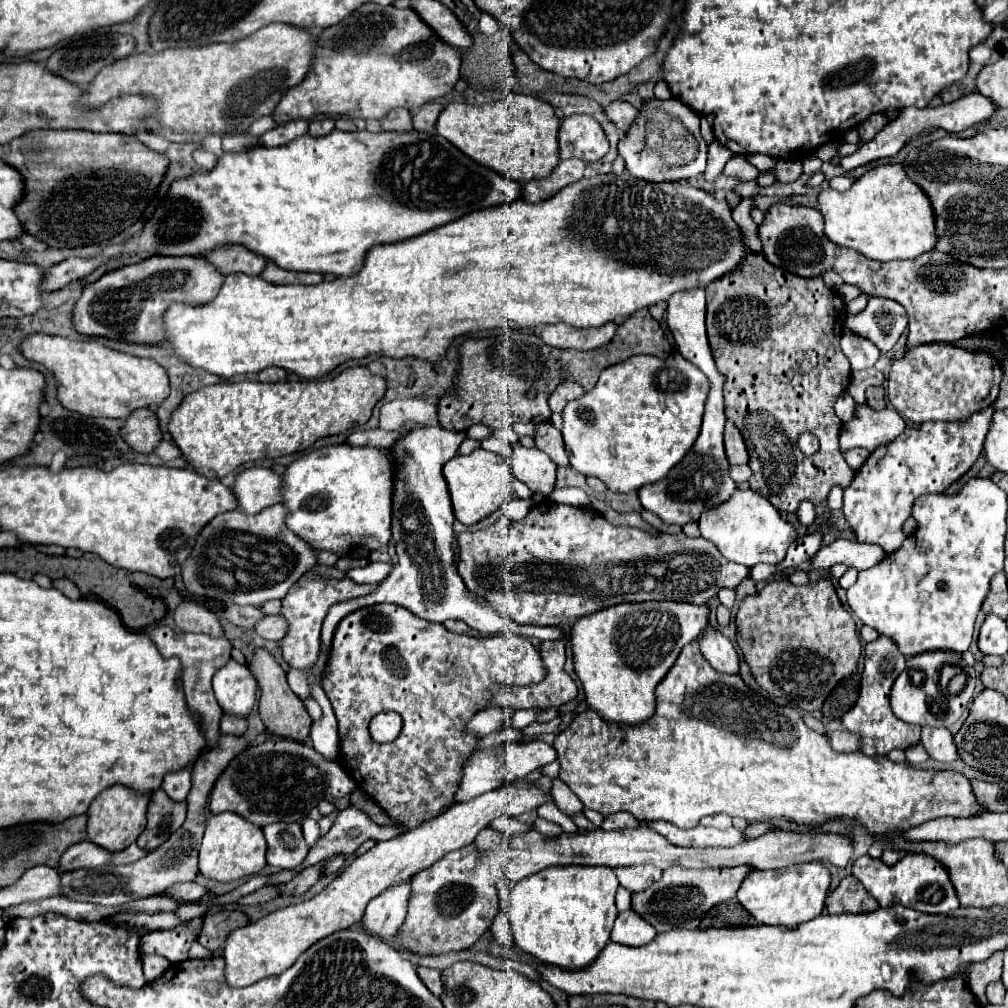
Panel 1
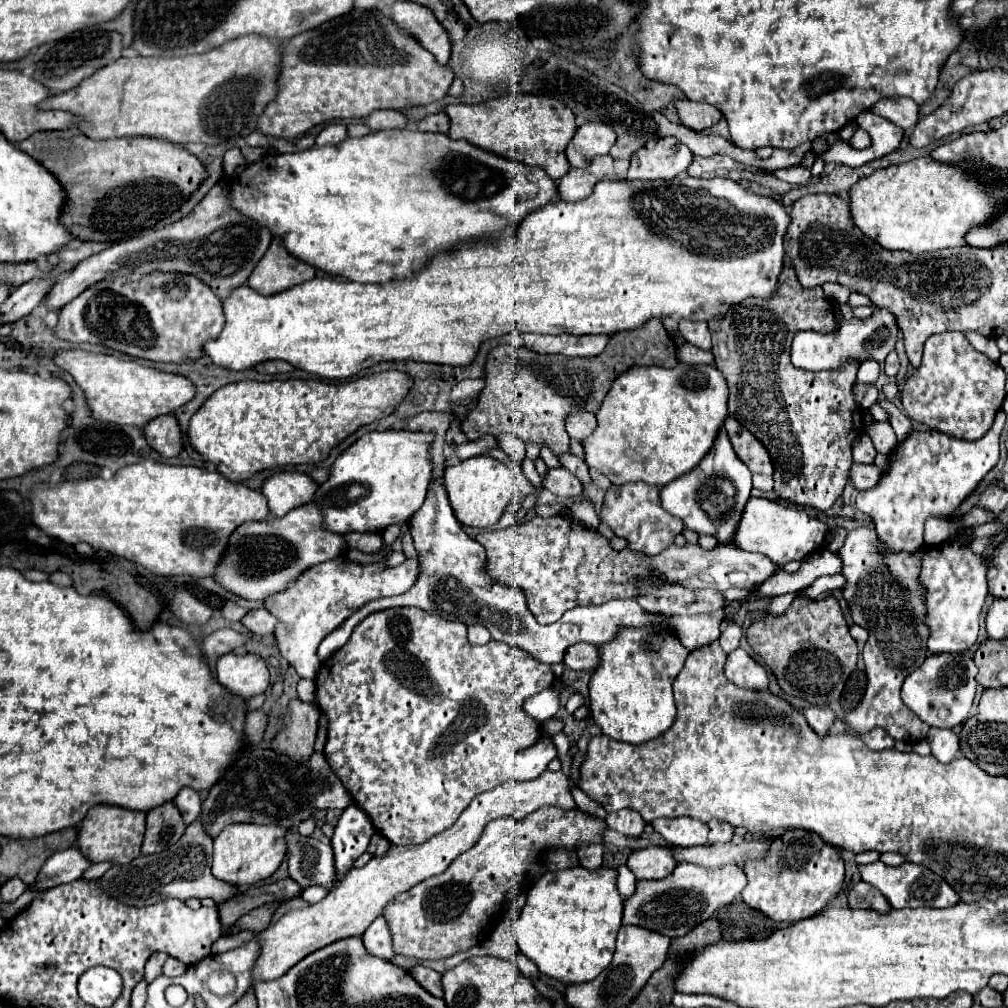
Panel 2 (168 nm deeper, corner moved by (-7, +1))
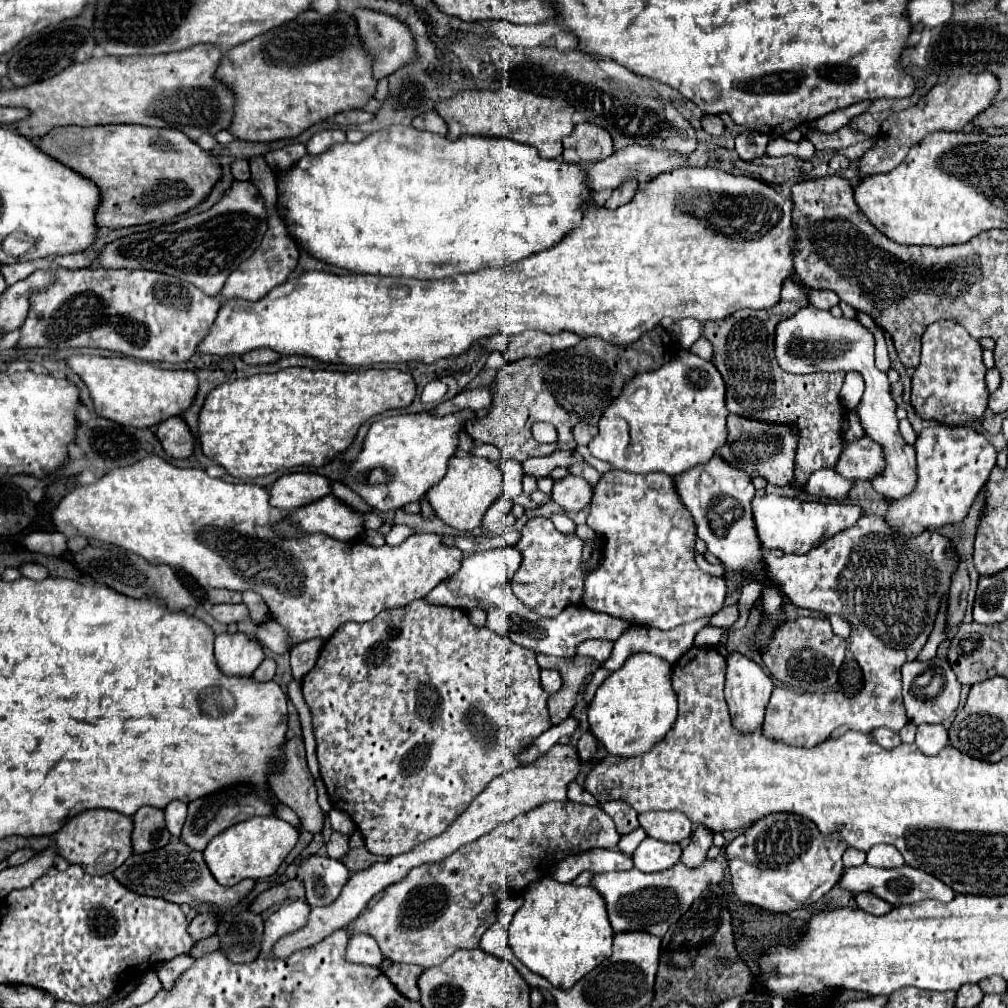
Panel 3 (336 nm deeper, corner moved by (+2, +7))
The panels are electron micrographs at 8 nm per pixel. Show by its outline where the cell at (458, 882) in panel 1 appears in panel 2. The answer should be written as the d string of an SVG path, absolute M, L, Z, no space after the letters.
M543 806L535 810L533 814L529 814L527 818L519 818L519 820L517 818L491 820L487 828L483 830L481 838L477 840L477 844L471 846L467 852L459 854L443 874L437 874L437 876L431 876L429 880L419 882L417 886L399 894L395 900L391 900L385 906L383 916L387 918L391 928L395 954L423 958L423 960L443 960L453 956L455 952L481 944L491 932L491 920L505 898L509 880L515 874L525 874L531 860L539 858L543 850L551 846L563 848L563 850L575 850L579 844L599 844L601 832L605 830L605 826L607 826L605 820L585 814L579 808L563 810L557 806Z

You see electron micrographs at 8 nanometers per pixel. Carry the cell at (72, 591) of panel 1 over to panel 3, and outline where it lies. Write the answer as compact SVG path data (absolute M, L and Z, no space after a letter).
M26 562L26 564L22 564L22 566L20 566L20 572L22 572L22 576L32 578L32 580L44 580L44 578L48 576L46 568L40 566L40 564L34 564L34 562Z

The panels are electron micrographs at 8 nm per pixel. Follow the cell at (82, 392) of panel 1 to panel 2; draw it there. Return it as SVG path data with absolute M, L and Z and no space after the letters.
M73 348L73 350L57 350L53 360L59 368L69 372L77 382L77 386L83 390L91 416L95 420L145 426L159 414L173 414L179 406L183 406L195 396L195 386L187 378L155 370L151 366L127 360L123 356Z

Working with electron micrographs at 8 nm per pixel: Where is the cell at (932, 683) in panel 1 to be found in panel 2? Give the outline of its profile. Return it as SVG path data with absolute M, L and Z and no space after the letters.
M933 654L929 656L921 668L909 674L901 688L901 700L907 704L911 712L915 712L923 722L937 728L955 728L963 724L969 716L975 698L975 674L977 666L973 658L965 654Z

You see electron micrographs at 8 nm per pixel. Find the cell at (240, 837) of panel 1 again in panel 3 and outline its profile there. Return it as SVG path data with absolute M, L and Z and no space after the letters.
M256 816L236 826L230 826L222 834L210 840L204 850L204 860L212 872L212 876L222 886L234 886L246 878L258 880L272 876L284 858L290 854L294 844L298 842L298 830L276 816Z

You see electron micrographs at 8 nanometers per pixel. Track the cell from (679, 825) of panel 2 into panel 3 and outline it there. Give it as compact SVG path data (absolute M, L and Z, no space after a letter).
M646 812L638 814L638 822L648 836L662 842L682 842L694 828L694 824L682 812Z

